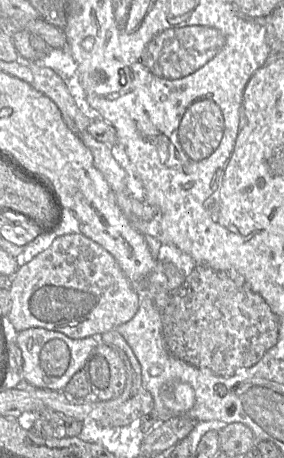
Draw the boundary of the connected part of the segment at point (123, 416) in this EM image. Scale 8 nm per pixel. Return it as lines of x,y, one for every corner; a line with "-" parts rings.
116,329
103,333
101,343
111,347
122,358
127,372
127,379
122,394
109,401
94,400
93,408
83,422
96,422
104,427
121,427
138,422
143,416
150,414
154,408
153,397
142,384
141,366
132,349

